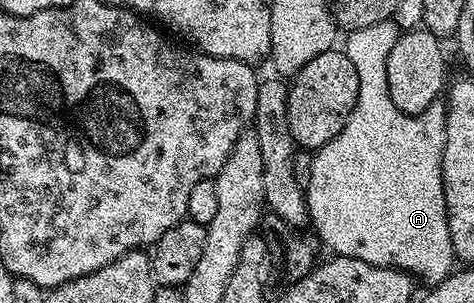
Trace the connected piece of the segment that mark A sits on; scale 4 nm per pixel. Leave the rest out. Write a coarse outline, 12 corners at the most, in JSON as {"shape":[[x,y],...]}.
{"shape":[[389,19],[345,34],[358,76],[313,154],[309,224],[331,254],[427,286],[456,265],[447,106],[388,95]]}

